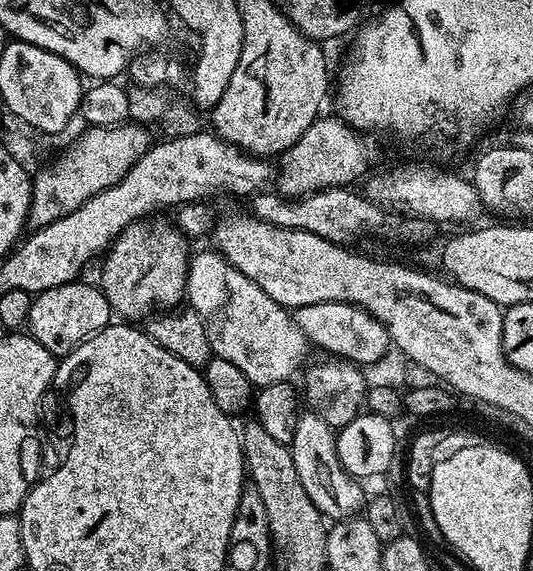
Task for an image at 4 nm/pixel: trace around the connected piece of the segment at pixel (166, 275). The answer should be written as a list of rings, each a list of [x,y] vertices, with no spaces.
[[[152,220],[133,221],[110,244],[100,261],[101,291],[108,299],[111,310],[117,316],[119,313],[122,319],[149,318],[159,311],[177,310],[186,296],[186,276],[192,256],[192,249],[186,246],[188,238],[172,225],[170,229],[168,222]]]

